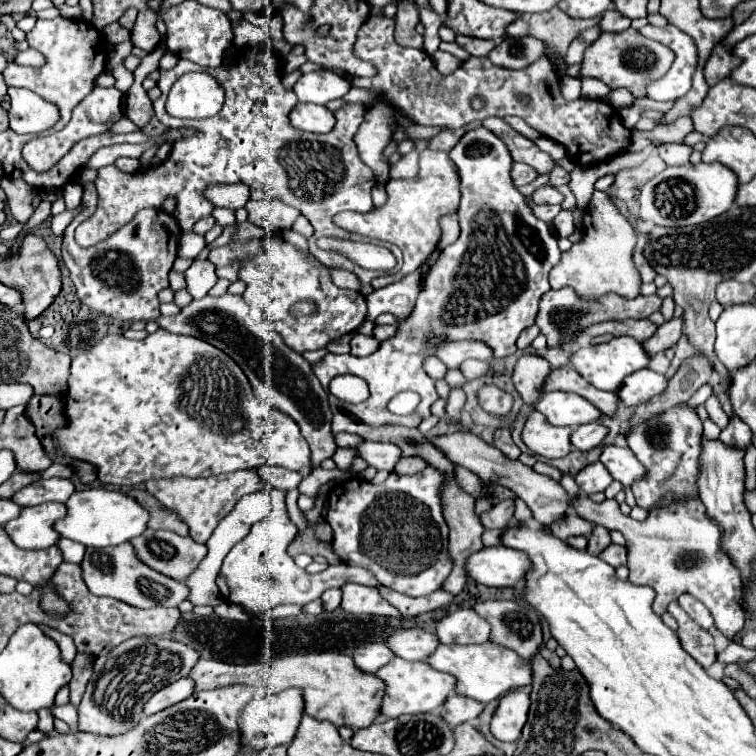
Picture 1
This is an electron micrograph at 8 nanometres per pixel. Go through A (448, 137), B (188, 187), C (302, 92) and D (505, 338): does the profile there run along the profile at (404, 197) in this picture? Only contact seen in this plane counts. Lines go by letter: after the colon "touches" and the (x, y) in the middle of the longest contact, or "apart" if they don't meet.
A: touches (437, 150)
B: touches (346, 229)
C: apart
D: touches (458, 178)

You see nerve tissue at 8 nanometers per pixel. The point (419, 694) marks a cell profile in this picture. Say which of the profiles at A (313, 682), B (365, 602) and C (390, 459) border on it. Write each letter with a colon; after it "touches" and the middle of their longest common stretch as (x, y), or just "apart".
A: touches (384, 692)
B: apart
C: apart

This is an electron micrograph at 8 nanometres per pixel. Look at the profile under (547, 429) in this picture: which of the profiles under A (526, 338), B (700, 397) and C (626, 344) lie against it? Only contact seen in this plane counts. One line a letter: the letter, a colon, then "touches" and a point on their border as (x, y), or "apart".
A: apart
B: apart
C: apart

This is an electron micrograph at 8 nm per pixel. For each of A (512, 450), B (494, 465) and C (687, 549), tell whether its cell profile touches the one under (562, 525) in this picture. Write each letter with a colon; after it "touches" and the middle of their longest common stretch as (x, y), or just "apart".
A: apart
B: touches (560, 518)
C: touches (582, 517)

